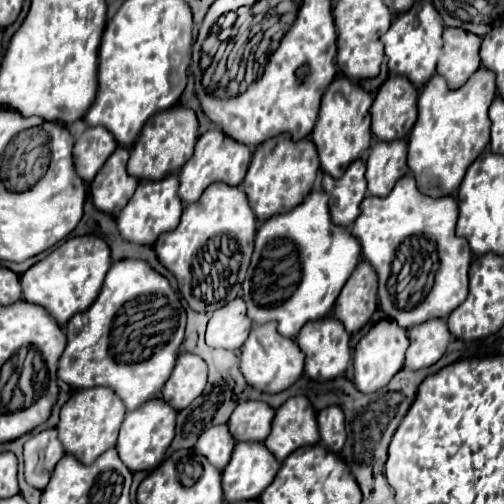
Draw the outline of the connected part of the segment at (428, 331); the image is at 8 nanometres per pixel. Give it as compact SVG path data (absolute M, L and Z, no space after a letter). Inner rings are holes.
M430 318L408 330L410 348L406 352L406 368L420 370L432 366L444 354L452 334L442 318Z

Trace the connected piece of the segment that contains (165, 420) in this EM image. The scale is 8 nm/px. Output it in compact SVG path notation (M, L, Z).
M154 398L150 402L144 402L138 410L126 412L126 418L120 426L116 450L122 458L122 462L132 470L152 470L156 468L166 454L166 448L170 446L174 438L174 426L176 426L176 410L164 402L162 398Z

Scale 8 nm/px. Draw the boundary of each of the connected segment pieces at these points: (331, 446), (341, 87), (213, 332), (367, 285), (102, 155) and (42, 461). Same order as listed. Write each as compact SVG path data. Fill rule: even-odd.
M328 406L318 412L320 440L330 452L340 452L346 440L346 422L340 406Z
M338 74L332 84L328 86L328 90L322 96L322 104L320 104L320 114L316 120L316 126L310 134L312 142L318 148L318 156L320 156L320 164L322 170L334 178L340 178L346 170L346 166L350 166L350 162L354 162L356 158L362 156L362 152L370 146L372 142L372 132L370 132L370 106L374 102L374 96L370 92L366 92L360 84L354 84L350 78Z
M234 298L212 312L206 328L206 344L212 348L236 350L248 338L250 326L252 322L246 318L246 304L242 298Z
M362 260L354 274L350 274L346 286L342 288L336 304L334 316L344 322L344 328L352 334L358 332L378 308L378 276L370 262Z
M86 128L78 138L74 146L74 158L76 158L76 170L84 182L92 182L94 174L102 168L106 158L116 150L114 136L108 130L98 128Z
M48 428L32 436L24 444L24 476L26 482L38 490L46 488L50 470L64 456L56 428Z

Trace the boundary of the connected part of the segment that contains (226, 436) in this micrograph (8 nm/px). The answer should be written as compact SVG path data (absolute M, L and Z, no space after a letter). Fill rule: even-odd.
M218 424L218 426L210 426L210 430L202 432L202 436L198 438L198 444L196 444L196 452L202 454L214 468L224 470L232 456L234 444L236 444L236 440L230 436L228 426Z

